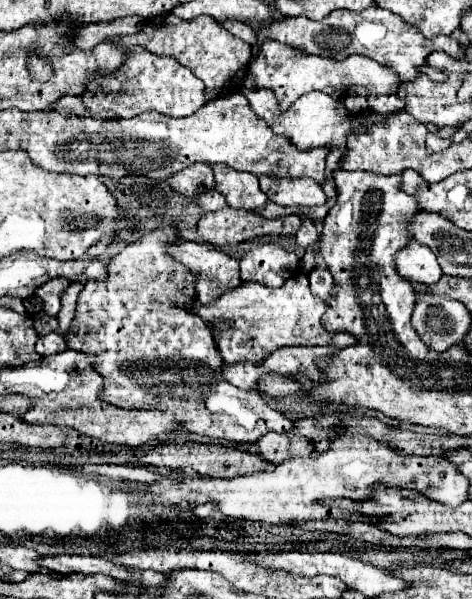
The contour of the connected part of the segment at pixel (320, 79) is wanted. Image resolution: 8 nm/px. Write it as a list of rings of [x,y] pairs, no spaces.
[[[274,40],[262,42],[258,56],[248,66],[248,74],[254,78],[254,84],[258,88],[274,90],[280,110],[287,110],[294,100],[298,100],[302,94],[312,92],[312,90],[320,90],[338,100],[344,100],[346,96],[352,96],[352,94],[358,94],[358,96],[396,94],[396,90],[400,86],[398,76],[390,68],[380,66],[370,58],[350,56],[342,62],[334,62],[334,60],[320,58],[320,56],[294,54],[294,50],[290,50],[290,46],[284,46]]]

